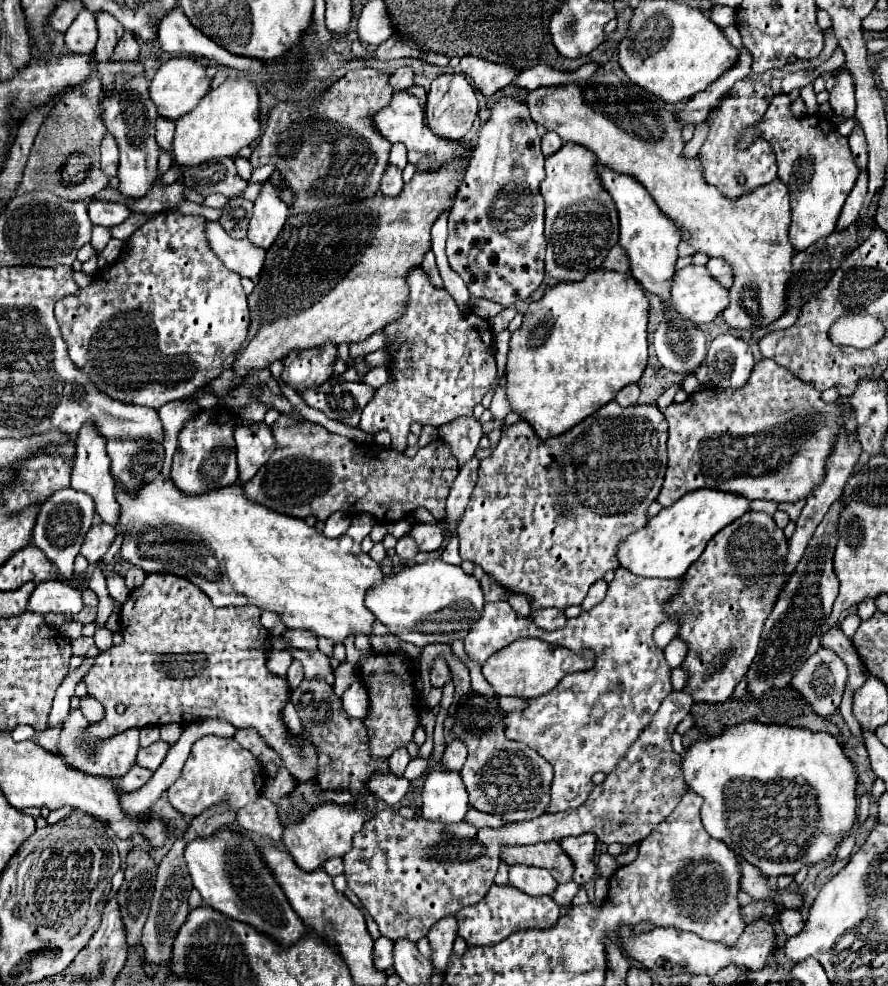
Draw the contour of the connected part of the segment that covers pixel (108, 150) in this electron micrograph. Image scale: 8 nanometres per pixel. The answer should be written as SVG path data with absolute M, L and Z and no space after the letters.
M106 133L102 145L100 145L100 153L102 153L102 173L106 177L116 177L118 173L118 147L114 143L114 137L110 133Z

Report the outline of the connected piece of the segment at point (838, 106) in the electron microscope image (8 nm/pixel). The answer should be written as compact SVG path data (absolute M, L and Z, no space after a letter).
M842 75L838 83L834 85L834 91L830 91L830 107L832 111L842 119L854 119L856 111L856 99L854 99L854 81L850 75Z

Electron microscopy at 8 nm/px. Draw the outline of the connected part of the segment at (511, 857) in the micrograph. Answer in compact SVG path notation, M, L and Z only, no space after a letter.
M558 841L522 845L522 847L508 847L508 849L502 851L500 859L504 859L508 865L524 863L524 865L544 867L554 875L554 879L558 883L568 883L568 881L572 881L572 875L574 875L574 863L562 851Z

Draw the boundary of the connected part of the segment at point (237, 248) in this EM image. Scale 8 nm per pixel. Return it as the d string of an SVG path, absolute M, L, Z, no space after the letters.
M204 221L204 233L214 255L230 271L250 277L252 281L258 279L266 251L262 251L260 247L254 247L248 239L240 239L240 241L232 239L218 221Z

